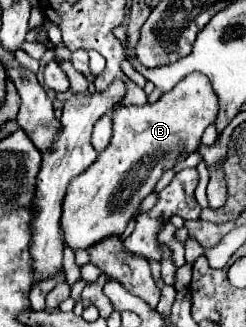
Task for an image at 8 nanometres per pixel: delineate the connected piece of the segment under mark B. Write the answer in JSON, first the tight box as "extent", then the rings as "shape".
{"extent":[62,72,218,250],"shape":[[[198,72],[188,74],[186,78],[182,78],[170,92],[162,94],[162,98],[160,98],[158,102],[154,102],[154,104],[148,104],[148,102],[146,102],[144,106],[118,106],[118,108],[114,110],[114,114],[112,114],[112,138],[110,138],[110,144],[106,146],[106,150],[102,150],[102,152],[98,154],[96,162],[94,162],[86,172],[82,172],[82,176],[76,176],[74,180],[70,180],[70,188],[66,190],[66,200],[62,202],[62,238],[64,238],[64,244],[66,244],[68,248],[72,248],[72,250],[86,250],[86,248],[98,244],[98,242],[104,240],[104,238],[120,236],[120,234],[126,230],[126,226],[128,226],[128,222],[130,222],[130,218],[132,218],[132,212],[134,212],[136,208],[140,208],[140,202],[152,192],[152,188],[156,186],[156,182],[160,180],[160,176],[162,176],[166,170],[170,170],[176,162],[184,160],[188,154],[192,154],[192,152],[198,150],[200,138],[202,138],[204,130],[216,120],[216,114],[218,114],[218,96],[214,94],[214,90],[212,90],[212,86],[210,86],[210,80],[208,80],[206,76],[202,76],[202,74],[198,74]]]}

